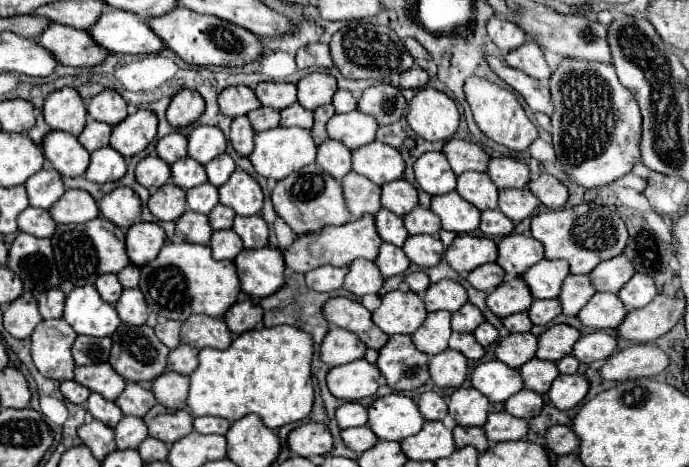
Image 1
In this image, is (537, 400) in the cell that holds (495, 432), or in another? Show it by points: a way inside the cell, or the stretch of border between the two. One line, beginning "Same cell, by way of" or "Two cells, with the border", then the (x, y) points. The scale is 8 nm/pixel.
Two cells, with the border (505, 410), (506, 412), (508, 412), (508, 414), (512, 414), (512, 416), (517, 416), (518, 418), (526, 419), (529, 421)

